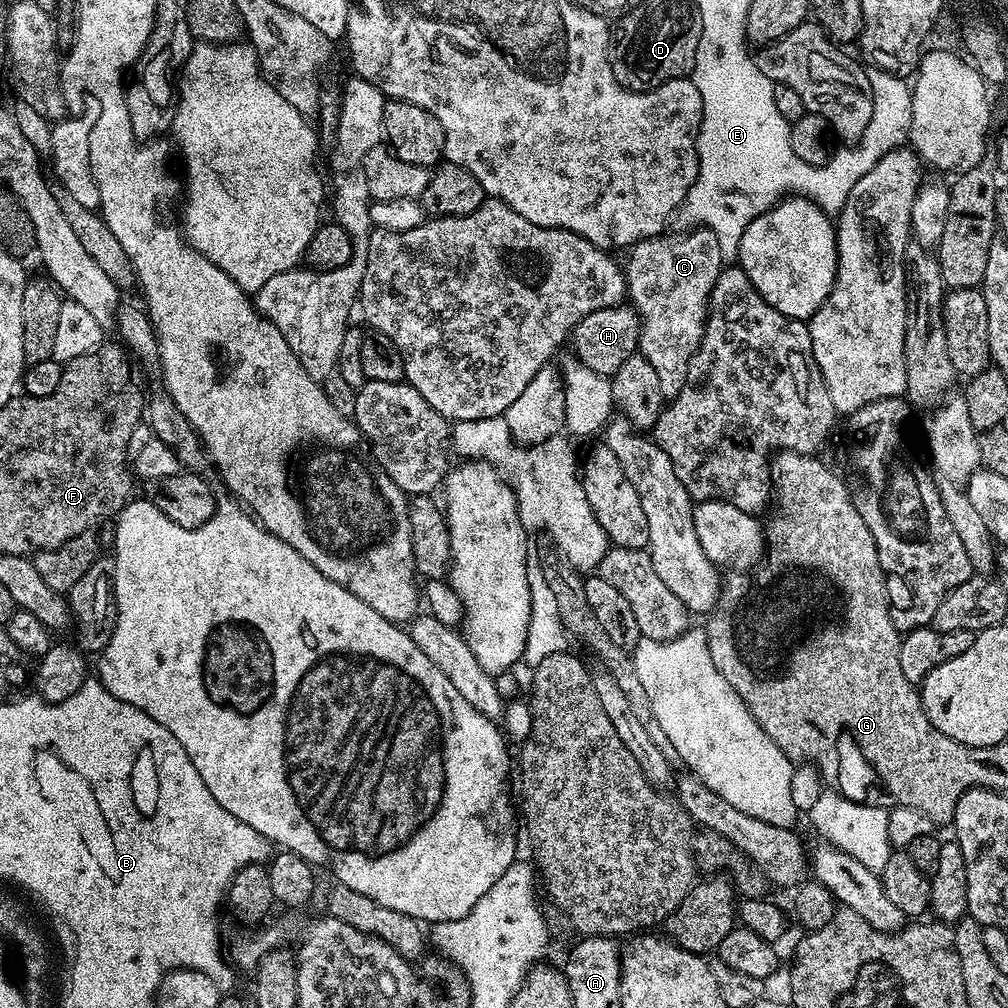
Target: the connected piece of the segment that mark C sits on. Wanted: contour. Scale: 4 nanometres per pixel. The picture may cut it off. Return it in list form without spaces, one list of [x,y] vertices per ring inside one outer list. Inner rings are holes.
[[[696,226],[684,230],[681,236],[668,235],[632,245],[626,252],[628,265],[625,263],[622,271],[627,299],[640,313],[639,355],[654,366],[658,382],[662,382],[662,394],[671,398],[679,394],[688,380],[690,358],[704,337],[716,279],[726,261],[714,230]]]

